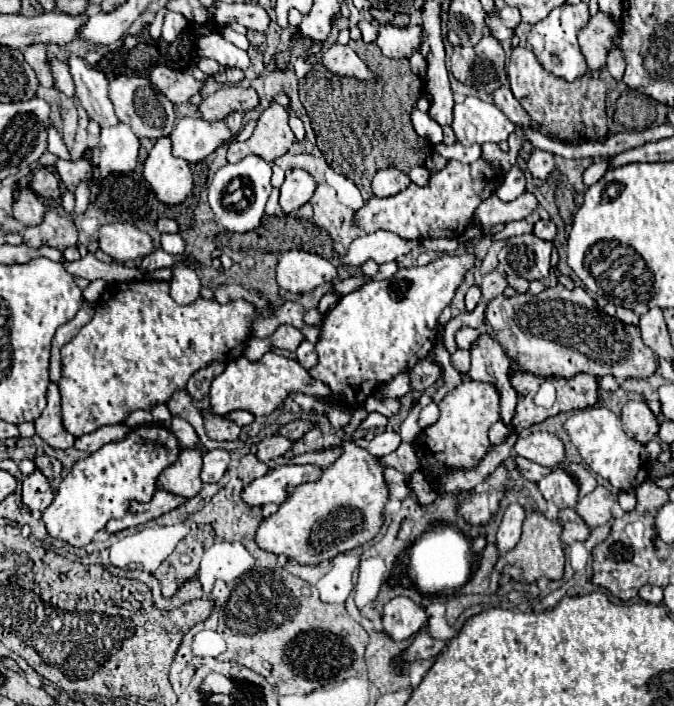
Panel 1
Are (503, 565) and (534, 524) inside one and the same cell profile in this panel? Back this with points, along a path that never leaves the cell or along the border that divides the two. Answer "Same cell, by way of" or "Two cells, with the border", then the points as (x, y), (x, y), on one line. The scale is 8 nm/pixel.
Same cell, by way of (515, 554), (527, 534)

